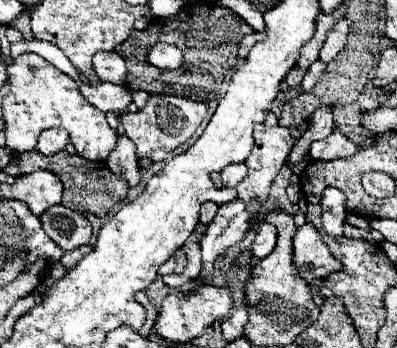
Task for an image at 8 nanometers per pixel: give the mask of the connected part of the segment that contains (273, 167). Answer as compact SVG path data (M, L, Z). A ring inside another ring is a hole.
M255 124L255 148L253 152L247 156L245 164L249 168L247 176L235 186L237 188L237 198L243 200L243 202L259 202L259 214L255 214L255 218L251 220L251 226L255 226L259 222L259 218L263 216L265 212L265 204L267 204L267 198L269 198L269 190L271 190L271 182L273 178L279 174L281 166L285 164L295 140L293 136L289 134L289 130L285 126L273 126L273 128L267 128L263 124Z

